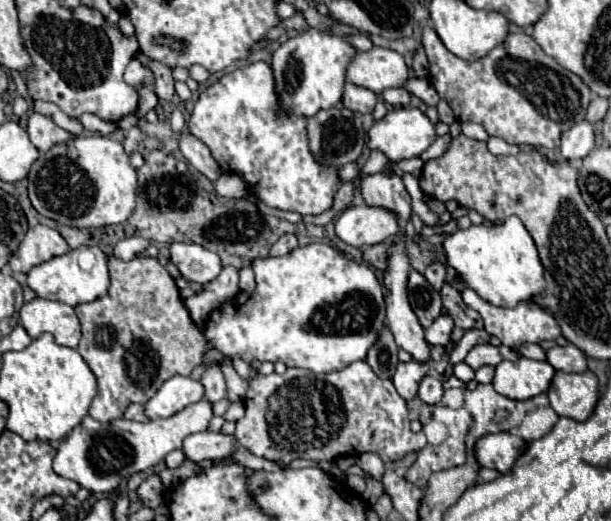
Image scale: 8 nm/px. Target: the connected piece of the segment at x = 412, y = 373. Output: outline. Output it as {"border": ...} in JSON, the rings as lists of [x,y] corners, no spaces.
{"border":[[[444,355],[441,361],[435,362],[434,360],[426,361],[426,365],[422,365],[422,361],[408,361],[408,363],[400,363],[396,367],[396,373],[392,377],[392,383],[398,391],[400,397],[404,397],[406,401],[410,401],[412,397],[416,397],[418,393],[418,385],[422,381],[424,375],[432,373],[432,369],[436,369],[440,374],[443,374],[448,366],[449,358]]]}

